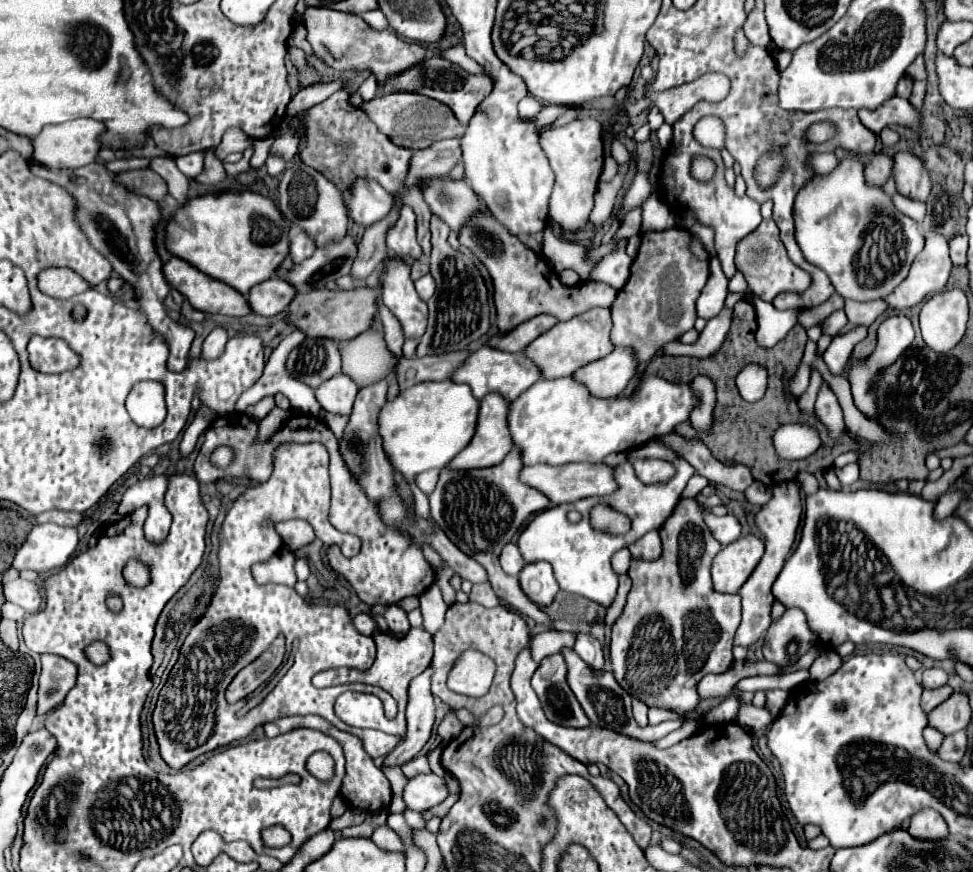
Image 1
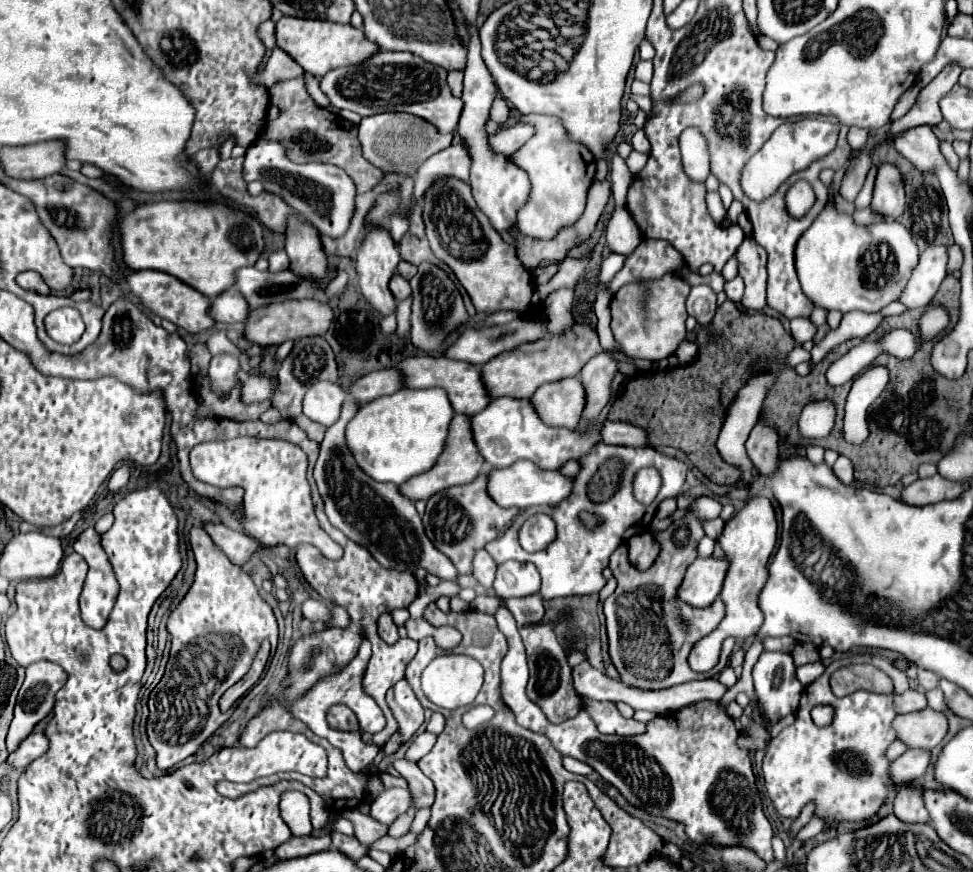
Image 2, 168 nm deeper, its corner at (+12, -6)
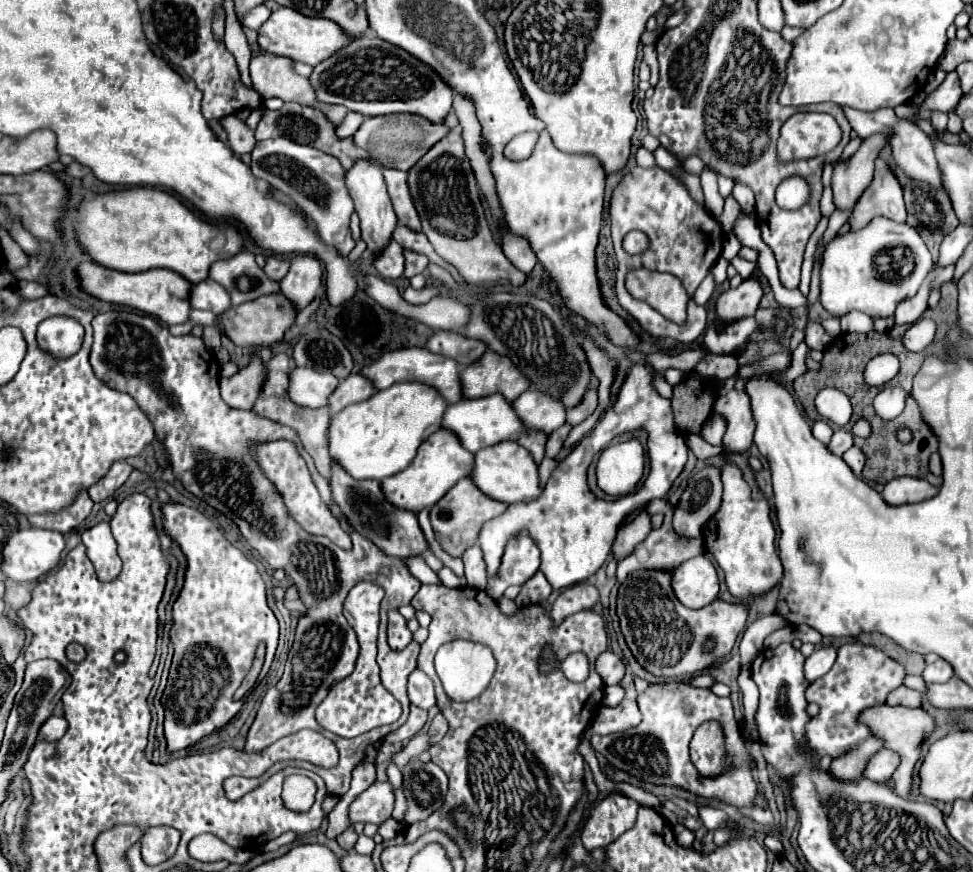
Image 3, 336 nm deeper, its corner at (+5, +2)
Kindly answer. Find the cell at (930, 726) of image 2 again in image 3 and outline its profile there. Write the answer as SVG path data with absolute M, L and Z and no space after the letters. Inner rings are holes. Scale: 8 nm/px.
M873 706L873 708L867 708L859 714L859 722L865 724L873 736L881 738L883 740L883 746L897 752L899 758L901 758L901 764L897 766L895 774L893 774L893 780L895 780L895 792L899 796L905 796L909 794L909 788L911 788L911 780L913 780L913 770L915 770L915 764L921 756L921 742L925 736L931 734L935 722L933 718L921 710L921 708L905 708L905 706Z

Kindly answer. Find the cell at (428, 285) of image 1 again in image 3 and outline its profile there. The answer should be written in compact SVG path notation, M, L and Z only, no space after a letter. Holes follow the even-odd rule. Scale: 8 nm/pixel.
M391 240L381 252L375 254L373 264L381 278L385 280L397 280L403 276L403 248Z

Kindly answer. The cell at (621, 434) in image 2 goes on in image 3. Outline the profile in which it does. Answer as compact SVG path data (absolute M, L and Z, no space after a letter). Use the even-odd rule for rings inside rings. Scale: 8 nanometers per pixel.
M563 424L561 428L557 428L555 432L551 432L551 434L547 436L547 442L545 442L545 456L547 456L547 458L555 458L555 456L559 454L561 444L563 444L563 440L567 438L569 430L571 430L569 424Z

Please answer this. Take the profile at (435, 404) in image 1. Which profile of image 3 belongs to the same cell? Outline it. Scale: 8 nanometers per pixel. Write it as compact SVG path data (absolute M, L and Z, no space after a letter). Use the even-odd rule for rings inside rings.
M417 382L395 384L331 416L327 430L329 456L355 480L383 480L409 466L419 444L441 428L445 410L447 402L437 390Z

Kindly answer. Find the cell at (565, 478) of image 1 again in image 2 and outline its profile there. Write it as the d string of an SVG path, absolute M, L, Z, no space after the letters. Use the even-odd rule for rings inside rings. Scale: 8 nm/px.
M518 462L506 470L490 470L490 482L488 482L490 496L498 506L518 506L520 510L526 510L530 506L556 506L564 498L568 498L574 490L574 478L564 476L562 472L550 472L534 466L532 462Z

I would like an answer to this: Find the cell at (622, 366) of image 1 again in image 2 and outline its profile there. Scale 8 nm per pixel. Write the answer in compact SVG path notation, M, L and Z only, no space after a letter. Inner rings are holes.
M578 376L540 386L530 398L548 426L576 428L586 408L586 388Z

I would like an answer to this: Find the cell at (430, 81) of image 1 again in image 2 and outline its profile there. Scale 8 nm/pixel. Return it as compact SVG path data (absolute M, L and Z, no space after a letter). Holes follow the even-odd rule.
M384 50L370 58L370 62L328 72L320 80L320 88L338 110L346 108L358 112L360 116L378 112L408 112L432 122L434 126L438 126L438 130L442 130L442 134L446 134L456 130L464 106L462 98L452 94L446 82L446 74L448 72L442 66L430 64L410 52Z

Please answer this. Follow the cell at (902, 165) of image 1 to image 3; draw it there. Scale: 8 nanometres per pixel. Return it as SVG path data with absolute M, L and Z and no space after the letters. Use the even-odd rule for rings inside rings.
M879 158L875 160L873 182L861 194L849 216L851 230L859 230L867 226L867 222L875 216L883 216L893 222L905 222L907 218L903 204L903 190L891 168Z

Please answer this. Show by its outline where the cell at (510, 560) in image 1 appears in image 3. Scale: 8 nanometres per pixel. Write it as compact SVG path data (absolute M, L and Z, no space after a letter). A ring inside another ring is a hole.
M471 546L463 552L463 564L465 564L465 578L471 588L483 590L487 586L487 574L485 574L485 562L481 558L481 548Z

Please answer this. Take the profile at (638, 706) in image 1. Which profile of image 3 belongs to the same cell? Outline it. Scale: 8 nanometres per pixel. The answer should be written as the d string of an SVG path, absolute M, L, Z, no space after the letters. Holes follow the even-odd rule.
M619 684L617 686L607 686L605 696L603 696L603 704L605 706L617 706L623 700L623 696L625 696L625 692Z

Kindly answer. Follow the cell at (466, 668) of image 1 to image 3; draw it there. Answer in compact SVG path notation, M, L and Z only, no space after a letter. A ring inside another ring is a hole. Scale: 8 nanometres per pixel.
M453 640L449 644L443 644L435 654L435 670L441 678L441 684L447 692L447 696L455 702L467 702L471 698L477 698L489 684L495 672L495 658L493 652L485 644L467 642L467 640Z

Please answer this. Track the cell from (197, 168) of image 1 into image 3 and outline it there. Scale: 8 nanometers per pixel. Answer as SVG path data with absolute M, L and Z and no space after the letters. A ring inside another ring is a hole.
M271 138L257 142L251 152L251 170L257 178L269 182L275 190L283 192L291 202L295 202L311 220L315 220L319 238L337 248L343 256L347 256L355 240L351 238L349 218L353 202L345 190L345 170L337 162L337 158L313 148L297 144L289 138Z

